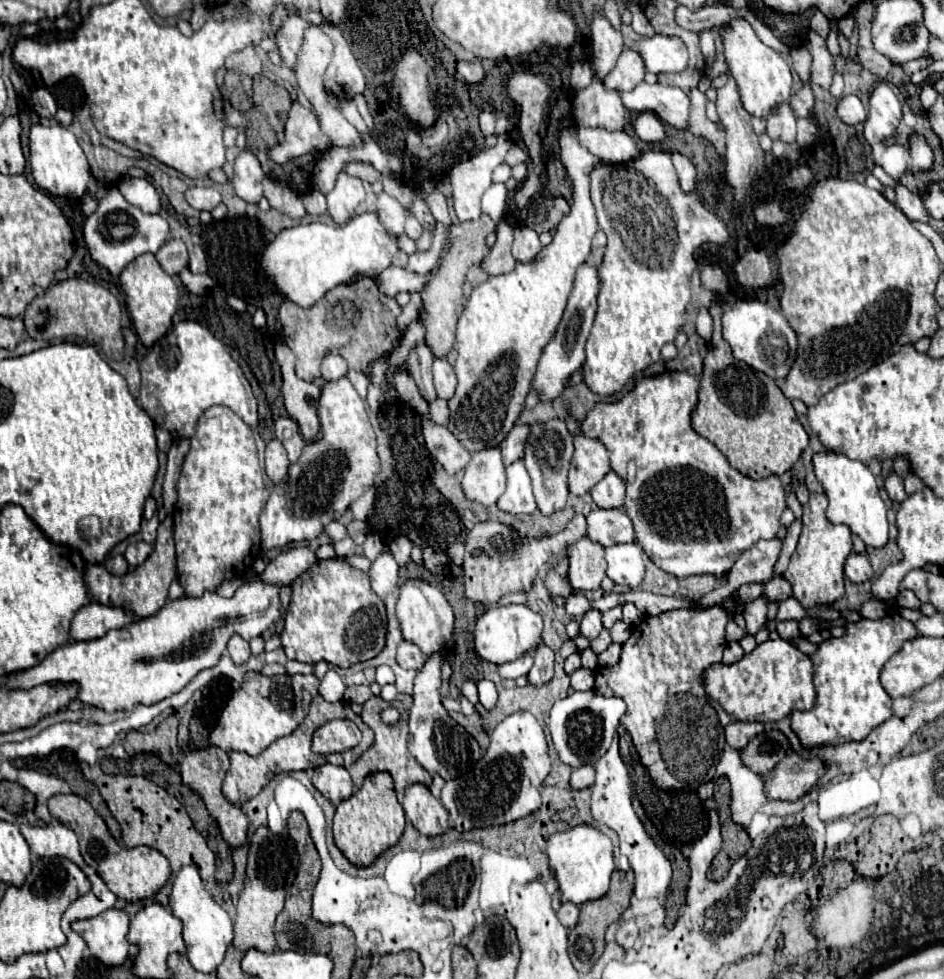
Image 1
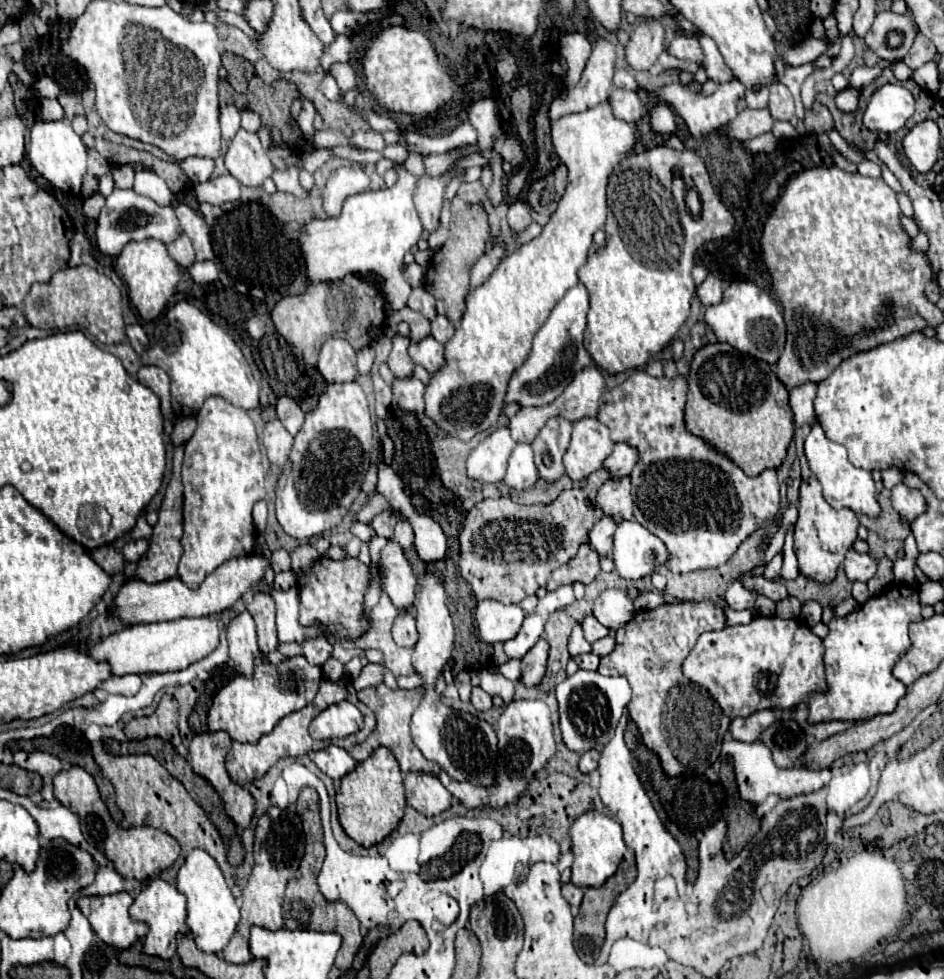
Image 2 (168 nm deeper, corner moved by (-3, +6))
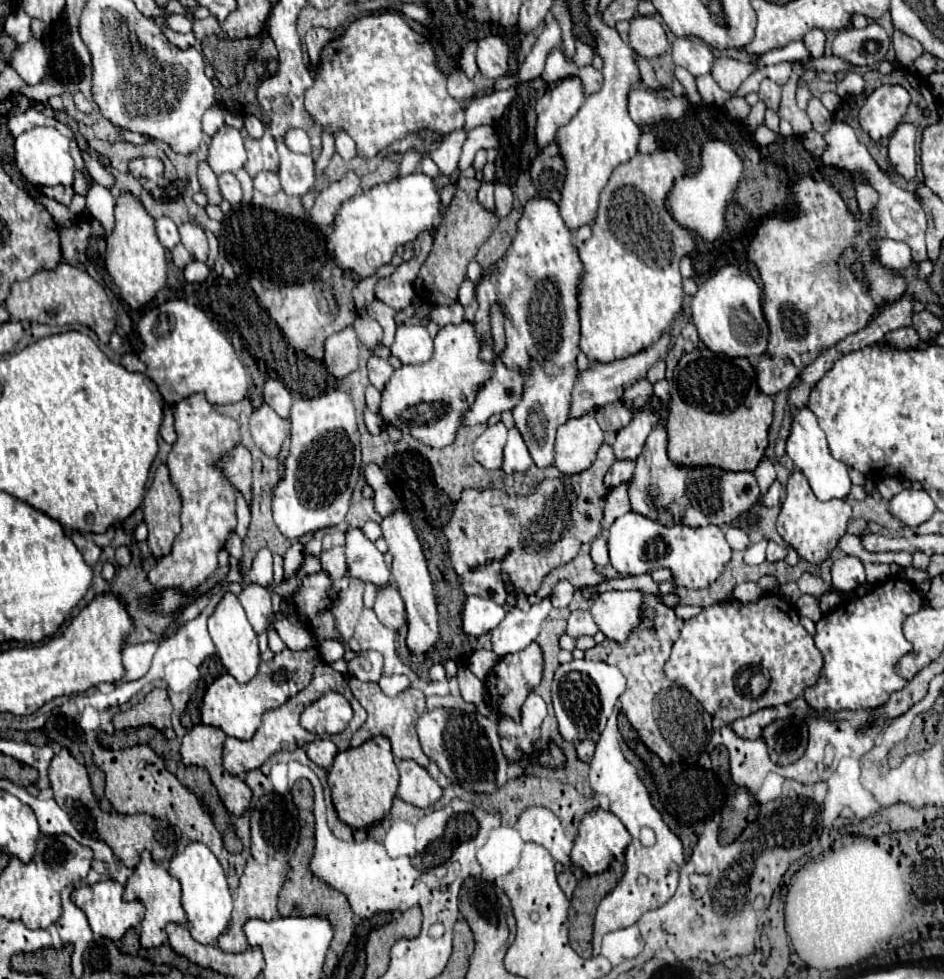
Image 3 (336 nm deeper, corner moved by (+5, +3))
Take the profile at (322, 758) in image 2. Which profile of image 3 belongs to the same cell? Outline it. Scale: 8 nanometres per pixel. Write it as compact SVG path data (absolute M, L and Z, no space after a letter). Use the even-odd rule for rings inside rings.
M316 739L316 741L312 741L312 743L306 745L306 755L318 767L322 767L324 771L328 771L332 767L336 753L338 753L338 749L336 749L336 745L330 739Z

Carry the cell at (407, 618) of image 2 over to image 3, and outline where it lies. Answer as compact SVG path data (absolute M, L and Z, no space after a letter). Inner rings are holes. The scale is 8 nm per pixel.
M388 585L388 589L378 589L374 611L380 617L380 623L392 631L400 631L406 625L404 601L396 585Z

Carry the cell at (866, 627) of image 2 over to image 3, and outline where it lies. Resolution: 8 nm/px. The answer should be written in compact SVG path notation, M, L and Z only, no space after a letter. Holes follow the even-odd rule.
M892 577L856 601L846 601L832 613L822 615L814 641L822 651L824 667L818 683L804 691L806 703L816 713L870 711L882 707L894 691L906 685L894 671L896 661L912 651L912 645L904 639L902 623L908 615L924 607L924 597L912 583Z

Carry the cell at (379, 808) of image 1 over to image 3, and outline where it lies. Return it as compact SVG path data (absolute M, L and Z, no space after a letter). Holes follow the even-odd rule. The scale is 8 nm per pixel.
M374 737L356 749L338 753L328 771L328 787L332 791L334 809L344 825L352 829L368 829L382 823L392 809L392 799L398 789L398 769L392 761L390 741L386 737Z

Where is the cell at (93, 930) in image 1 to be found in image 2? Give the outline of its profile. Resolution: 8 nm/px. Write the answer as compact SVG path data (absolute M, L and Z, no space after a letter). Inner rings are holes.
M116 892L106 896L82 896L78 908L90 920L92 930L100 940L114 948L128 948L134 942L144 939L149 928L146 923L135 922L128 914L132 894Z

